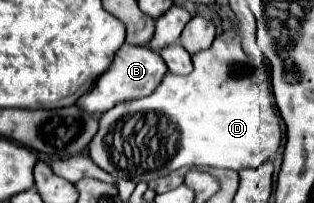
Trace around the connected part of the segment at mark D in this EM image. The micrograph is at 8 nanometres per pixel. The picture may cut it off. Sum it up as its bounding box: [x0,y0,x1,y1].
[89,32,283,182]

